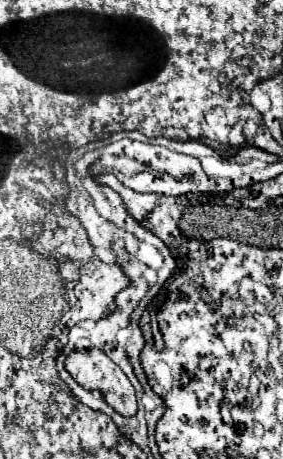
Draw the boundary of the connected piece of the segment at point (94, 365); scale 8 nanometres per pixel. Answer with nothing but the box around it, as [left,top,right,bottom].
[65,349,137,417]

